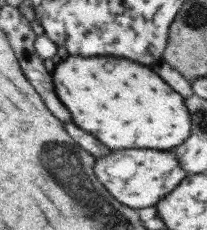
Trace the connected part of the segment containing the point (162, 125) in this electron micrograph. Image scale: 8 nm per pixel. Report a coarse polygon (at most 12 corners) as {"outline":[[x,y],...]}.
{"outline":[[68,56],[52,78],[112,150],[172,150],[182,96],[148,66]]}

